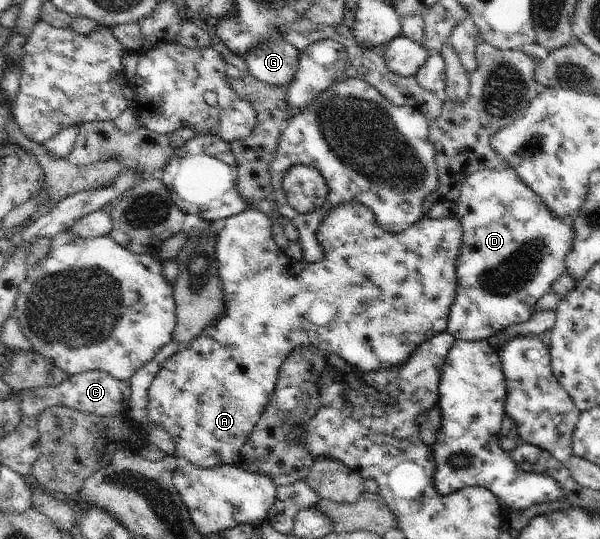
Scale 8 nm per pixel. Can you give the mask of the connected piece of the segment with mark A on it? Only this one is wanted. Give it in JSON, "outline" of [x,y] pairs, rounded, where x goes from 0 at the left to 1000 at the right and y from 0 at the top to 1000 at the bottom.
{"outline":[[[580,373],[580,377],[567,377],[560,384],[553,384],[547,391],[547,399],[537,406],[530,429],[530,451],[540,460],[540,481],[530,486],[510,488],[495,484],[477,473],[477,468],[467,462],[453,436],[453,412],[447,399],[433,393],[430,388],[410,388],[400,399],[388,399],[377,406],[370,416],[365,430],[363,447],[360,451],[360,481],[363,481],[363,514],[370,521],[370,536],[373,536],[373,570],[362,584],[362,590],[333,622],[307,646],[285,659],[267,681],[267,688],[253,705],[247,720],[247,751],[245,751],[245,781],[263,787],[290,820],[292,835],[287,846],[307,848],[317,855],[320,863],[337,870],[353,870],[363,863],[390,863],[397,855],[397,846],[407,822],[413,818],[423,792],[430,785],[433,772],[443,763],[443,753],[450,748],[450,738],[458,727],[458,714],[472,679],[480,666],[480,659],[493,647],[493,644],[530,644],[533,651],[547,655],[560,655],[567,659],[573,670],[578,670],[585,681],[600,685],[603,692],[617,688],[640,688],[640,685],[653,685],[653,681],[667,681],[680,670],[680,659],[687,659],[687,651],[697,640],[720,629],[723,622],[730,622],[738,614],[745,614],[747,583],[750,570],[757,566],[760,555],[760,540],[763,540],[763,514],[760,514],[760,484],[767,473],[767,458],[770,458],[770,443],[773,443],[773,429],[770,429],[770,414],[760,403],[747,403],[747,406],[710,406],[703,404],[697,414],[680,421],[670,432],[657,434],[640,429],[617,384],[597,377],[597,373]]]}

